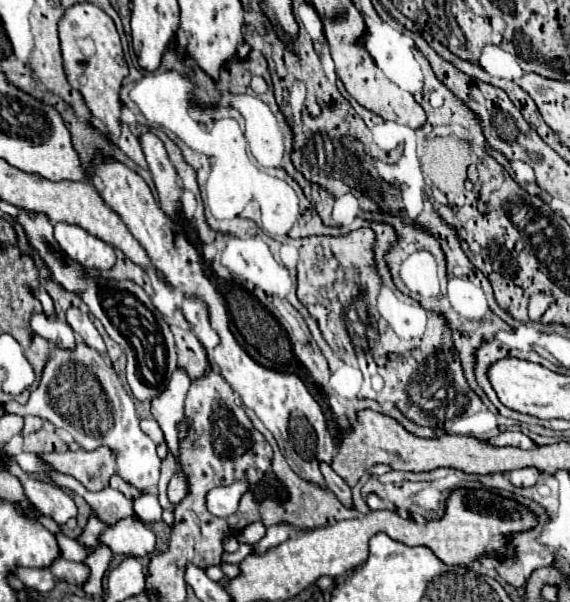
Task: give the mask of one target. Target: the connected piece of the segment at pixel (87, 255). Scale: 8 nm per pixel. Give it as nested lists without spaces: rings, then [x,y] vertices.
[[[58,222],[54,226],[54,238],[60,244],[62,252],[88,268],[108,270],[116,262],[114,248],[78,224]]]

